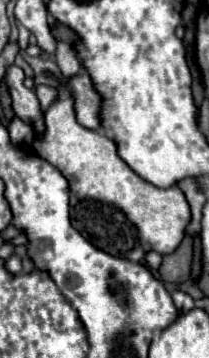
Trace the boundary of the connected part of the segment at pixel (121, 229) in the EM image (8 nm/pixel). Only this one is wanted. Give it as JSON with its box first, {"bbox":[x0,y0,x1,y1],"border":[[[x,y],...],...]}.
{"bbox":[35,97,191,263],"border":[[[65,97],[55,101],[45,113],[47,131],[35,139],[35,153],[49,161],[53,167],[61,171],[61,175],[69,181],[69,209],[71,209],[71,225],[97,249],[109,251],[117,257],[125,257],[129,261],[141,263],[147,251],[157,251],[161,255],[173,253],[185,237],[185,227],[191,221],[189,203],[179,187],[159,189],[147,181],[143,181],[119,155],[115,143],[105,137],[101,131],[85,129],[77,123],[73,111],[73,99]]]}

